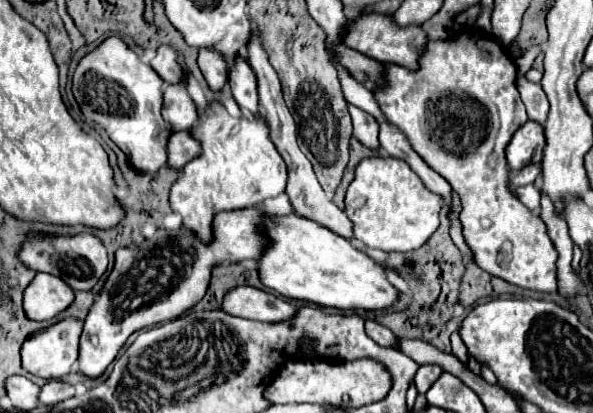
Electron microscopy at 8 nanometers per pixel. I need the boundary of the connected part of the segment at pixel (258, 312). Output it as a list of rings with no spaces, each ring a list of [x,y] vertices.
[[[237,286],[229,290],[223,296],[221,310],[231,316],[259,322],[275,322],[275,320],[281,322],[295,314],[295,308],[289,302],[285,302],[275,294],[257,290],[253,286]]]

